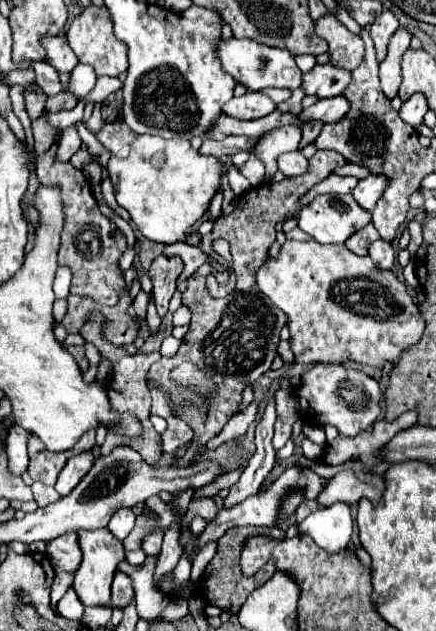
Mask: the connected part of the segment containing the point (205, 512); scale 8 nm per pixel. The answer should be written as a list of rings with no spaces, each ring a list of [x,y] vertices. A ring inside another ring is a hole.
[[[211,497],[192,500],[188,506],[186,519],[184,519],[184,529],[188,529],[190,521],[192,521],[195,516],[200,515],[207,523],[209,523],[214,519],[217,513],[218,509],[216,503]]]

